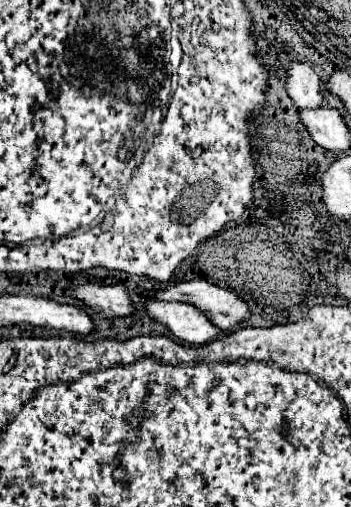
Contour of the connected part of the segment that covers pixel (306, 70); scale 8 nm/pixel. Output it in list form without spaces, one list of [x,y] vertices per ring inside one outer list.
[[[293,62],[287,66],[287,94],[297,108],[321,108],[327,106],[321,94],[321,80],[311,66]]]

